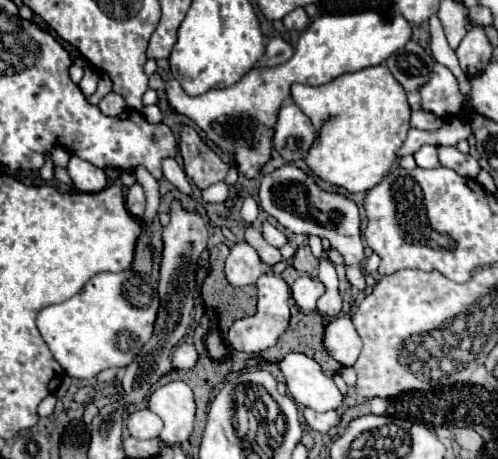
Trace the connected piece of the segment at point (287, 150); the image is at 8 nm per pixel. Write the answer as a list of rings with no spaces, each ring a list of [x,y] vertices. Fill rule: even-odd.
[[[286,103],[278,113],[276,133],[274,133],[274,149],[288,161],[294,163],[304,159],[316,141],[314,127],[310,119],[298,109],[294,103]]]

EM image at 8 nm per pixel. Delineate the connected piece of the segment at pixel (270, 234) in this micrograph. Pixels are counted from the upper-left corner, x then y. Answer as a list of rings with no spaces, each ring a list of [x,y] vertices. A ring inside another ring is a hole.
[[[264,223],[262,225],[262,235],[264,235],[264,239],[270,243],[270,245],[274,245],[274,247],[282,247],[288,239],[286,239],[286,235],[278,229],[278,227],[274,227],[272,223]]]

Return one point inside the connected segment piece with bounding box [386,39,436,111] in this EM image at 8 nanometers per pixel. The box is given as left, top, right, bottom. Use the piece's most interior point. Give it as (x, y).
(412, 64)

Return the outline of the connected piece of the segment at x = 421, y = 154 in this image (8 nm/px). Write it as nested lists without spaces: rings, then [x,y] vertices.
[[[422,146],[414,153],[414,159],[420,167],[426,167],[426,169],[440,167],[436,146]]]

